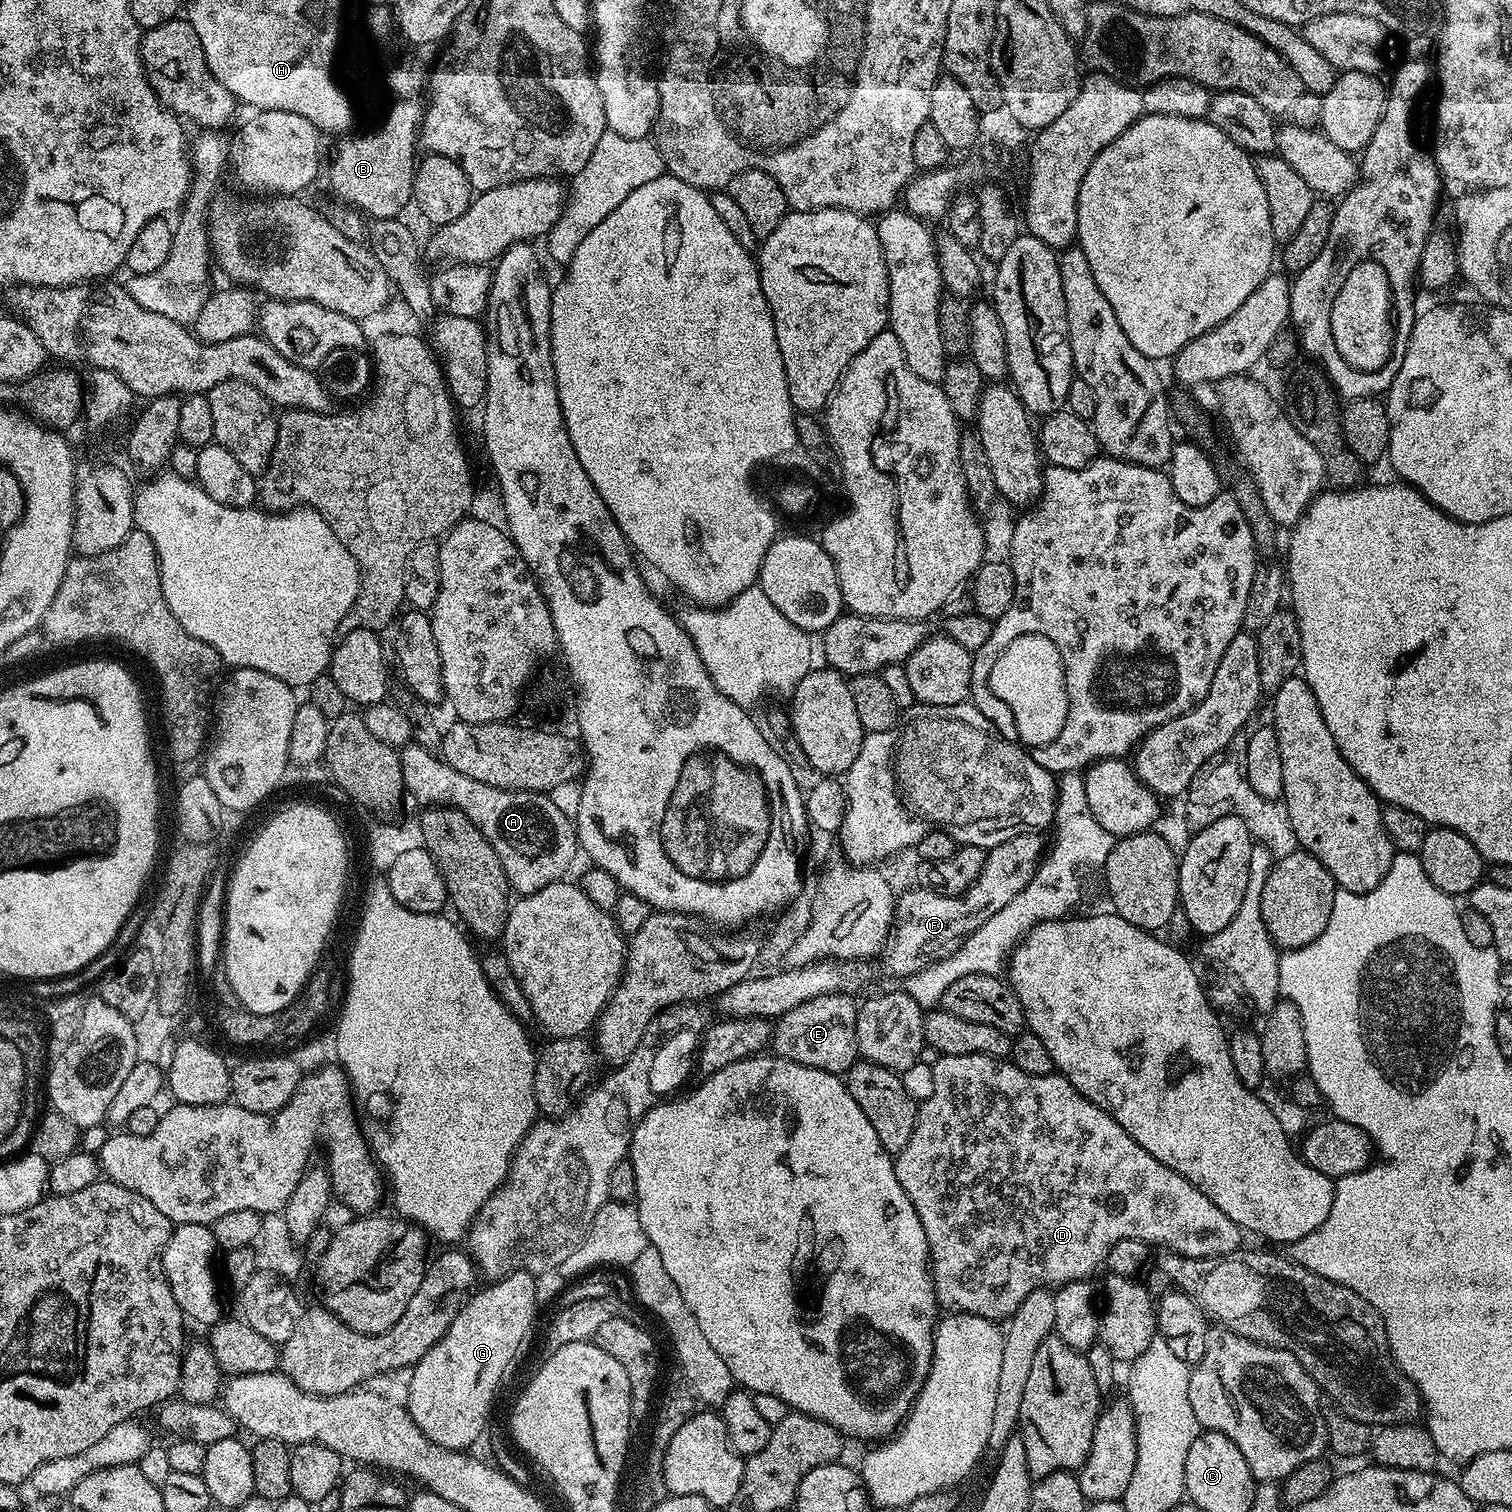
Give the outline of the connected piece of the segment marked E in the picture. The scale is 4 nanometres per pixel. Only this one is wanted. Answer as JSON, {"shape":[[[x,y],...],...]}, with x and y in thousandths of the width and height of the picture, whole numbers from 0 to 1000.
{"shape":[[[562,657],[542,658],[530,665],[520,669],[511,678],[510,694],[519,701],[524,701],[539,707],[558,711],[568,700],[567,690],[567,669],[568,665]]]}

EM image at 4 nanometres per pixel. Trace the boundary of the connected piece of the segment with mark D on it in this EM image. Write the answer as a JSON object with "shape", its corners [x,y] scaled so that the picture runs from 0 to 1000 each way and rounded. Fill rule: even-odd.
{"shape":[[[649,696],[628,698],[622,697],[618,700],[620,701],[616,704],[616,723],[608,731],[604,750],[602,750],[602,755],[599,755],[596,762],[592,763],[591,769],[594,782],[597,787],[599,787],[602,795],[604,795],[604,800],[607,800],[610,813],[612,813],[615,841],[616,848],[619,851],[620,860],[628,860],[630,866],[657,874],[664,874],[669,871],[673,864],[676,864],[679,856],[681,856],[685,852],[720,846],[723,843],[722,841],[732,834],[737,821],[741,821],[742,819],[772,824],[780,831],[787,832],[811,831],[821,825],[821,813],[815,807],[811,806],[811,803],[808,803],[808,800],[806,800],[806,798],[803,798],[803,795],[800,795],[800,792],[798,792],[795,787],[782,779],[782,776],[774,774],[774,771],[769,771],[769,769],[766,769],[763,763],[758,763],[758,761],[755,761],[755,758],[753,758],[753,755],[750,755],[750,753],[747,753],[747,750],[745,750],[745,747],[739,745],[739,742],[731,733],[718,727],[705,712],[679,710],[679,708],[676,708],[673,704],[657,698],[650,698]]]}

